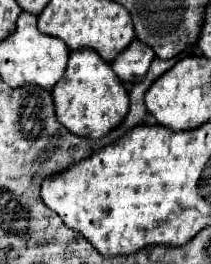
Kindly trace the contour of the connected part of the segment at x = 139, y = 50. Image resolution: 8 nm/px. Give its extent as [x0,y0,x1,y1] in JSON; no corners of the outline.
[112,39,154,85]

